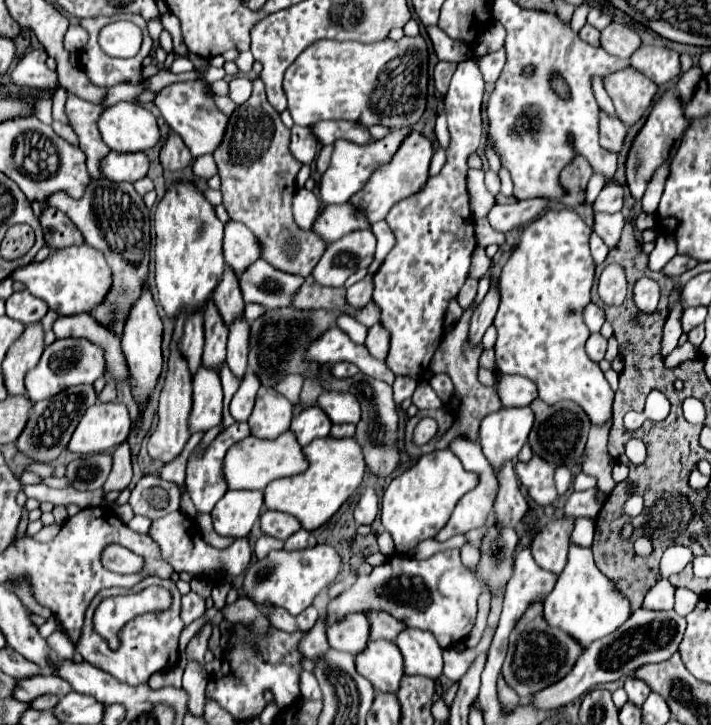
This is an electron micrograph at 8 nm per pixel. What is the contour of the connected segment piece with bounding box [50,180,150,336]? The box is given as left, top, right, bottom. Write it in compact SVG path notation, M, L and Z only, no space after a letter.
M92 180L82 200L66 198L66 194L52 194L50 204L66 212L82 232L86 244L100 250L108 260L114 276L114 290L110 292L110 298L106 298L106 302L90 314L98 318L98 322L106 322L110 330L116 330L116 334L122 336L126 314L130 312L130 306L138 300L138 294L148 276L150 262L150 218L142 196L134 190L130 182Z

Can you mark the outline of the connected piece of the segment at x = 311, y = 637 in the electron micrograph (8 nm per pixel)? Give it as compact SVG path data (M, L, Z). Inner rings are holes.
M320 614L320 620L314 624L314 628L298 642L298 650L304 658L316 658L324 654L330 646L326 642L326 614Z

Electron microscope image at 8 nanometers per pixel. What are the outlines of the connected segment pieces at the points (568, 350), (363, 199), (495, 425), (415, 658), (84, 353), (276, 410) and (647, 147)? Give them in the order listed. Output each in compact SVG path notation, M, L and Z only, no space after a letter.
M564 208L564 210L548 210L544 216L540 216L538 220L534 220L532 224L528 224L524 230L522 230L522 236L520 236L520 242L518 242L518 250L514 250L514 254L510 256L510 260L506 262L506 266L502 268L502 274L500 274L500 282L502 282L502 306L498 308L498 314L494 318L494 326L498 330L498 340L496 340L496 374L498 376L506 376L506 374L518 374L518 376L526 376L530 380L534 380L538 384L538 392L540 392L540 400L544 400L546 404L556 404L560 400L572 400L576 404L582 406L582 410L588 414L590 422L594 426L602 426L606 424L610 418L612 418L612 400L614 400L614 392L610 392L610 384L608 380L604 378L604 372L600 370L600 366L596 362L592 362L586 352L584 352L584 344L590 336L590 330L588 326L584 324L584 308L590 304L590 288L594 284L594 260L590 256L590 248L588 248L588 240L590 240L590 234L592 234L592 228L570 208Z
M412 132L402 142L402 146L398 148L398 154L394 154L392 162L386 164L386 166L382 166L380 170L376 170L374 178L370 178L368 186L362 188L354 198L350 198L350 202L356 204L366 214L366 218L370 220L370 224L374 224L378 220L384 220L386 214L390 212L390 208L396 202L400 202L402 198L414 196L426 184L426 180L428 180L428 166L430 166L432 154L434 154L432 142L424 134Z
M530 406L524 408L500 408L498 412L486 416L480 426L480 446L484 456L490 460L494 472L504 460L518 456L528 440L534 414Z
M406 628L398 634L396 646L404 660L404 674L438 678L442 674L442 648L428 630Z
M84 338L56 340L44 350L36 368L32 368L26 374L26 394L32 402L38 402L58 394L60 390L66 390L66 386L94 384L94 380L98 380L100 376L104 376L104 358L98 346L94 346L92 342L86 342Z
M260 386L254 410L248 418L248 426L252 436L274 440L290 428L292 416L294 406L282 394L278 394L274 388Z
M666 92L660 102L656 102L652 106L652 112L644 124L644 128L640 130L636 142L634 142L634 150L632 150L632 156L628 156L628 164L626 164L626 178L628 178L628 186L630 186L630 192L636 200L642 200L642 194L650 182L650 176L652 172L668 158L670 154L670 148L672 144L682 136L682 132L686 130L688 126L688 120L684 118L684 108L678 100L676 94L670 94Z

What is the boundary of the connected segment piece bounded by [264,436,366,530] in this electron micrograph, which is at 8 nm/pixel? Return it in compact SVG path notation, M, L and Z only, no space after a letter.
M316 438L306 448L302 448L302 452L310 464L308 470L290 478L278 478L270 482L264 490L264 506L268 510L284 512L298 518L304 530L316 530L326 520L330 520L336 510L346 502L346 498L360 486L362 476L366 472L366 464L362 448L354 438Z

